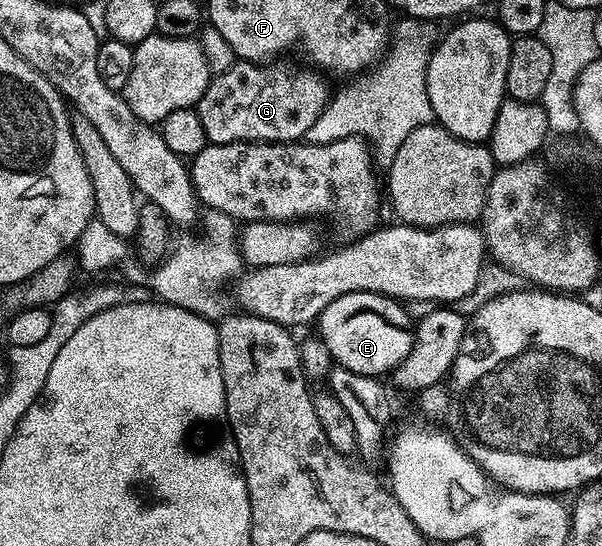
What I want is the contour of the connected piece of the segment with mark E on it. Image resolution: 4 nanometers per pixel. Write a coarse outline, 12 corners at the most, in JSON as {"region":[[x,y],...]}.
{"region":[[381,293],[339,295],[319,335],[340,368],[380,378],[415,321]]}

